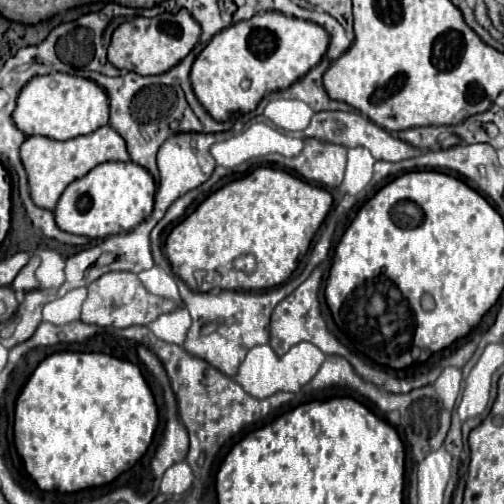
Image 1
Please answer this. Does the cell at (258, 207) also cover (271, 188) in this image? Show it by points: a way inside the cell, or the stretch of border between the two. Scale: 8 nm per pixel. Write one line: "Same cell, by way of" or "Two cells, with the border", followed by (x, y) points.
Same cell, by way of (265, 197)

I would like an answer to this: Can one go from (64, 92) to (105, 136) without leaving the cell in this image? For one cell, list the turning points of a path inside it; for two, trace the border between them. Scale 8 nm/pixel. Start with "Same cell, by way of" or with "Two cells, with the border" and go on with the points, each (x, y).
Two cells, with the border (28, 137), (39, 135), (54, 141), (64, 142), (65, 140), (71, 140), (71, 138), (87, 136), (87, 134), (92, 134), (101, 126), (110, 125)

